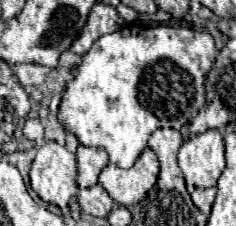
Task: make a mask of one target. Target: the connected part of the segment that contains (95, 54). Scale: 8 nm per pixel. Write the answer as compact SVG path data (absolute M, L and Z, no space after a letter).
M126 24L120 30L98 38L94 46L82 56L74 80L62 94L58 118L66 130L76 134L80 144L104 148L112 164L130 168L146 150L146 142L154 130L166 126L180 130L198 114L198 110L204 106L204 80L214 64L216 54L218 50L208 32L166 24Z

